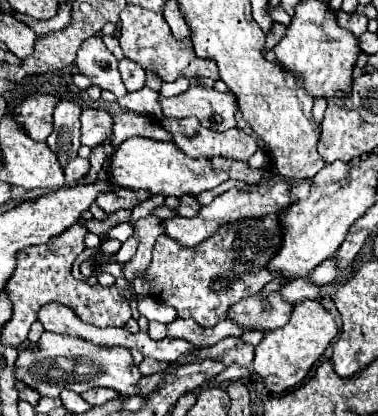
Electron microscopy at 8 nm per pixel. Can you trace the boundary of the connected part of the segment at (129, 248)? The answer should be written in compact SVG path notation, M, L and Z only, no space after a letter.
M129 238L127 242L121 244L119 252L113 254L113 262L129 262L135 256L135 250L137 250L137 240Z

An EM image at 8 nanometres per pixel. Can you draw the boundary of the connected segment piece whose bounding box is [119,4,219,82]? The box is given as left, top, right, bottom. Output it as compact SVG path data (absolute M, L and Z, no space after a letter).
M127 4L121 10L121 38L119 44L123 48L125 58L141 64L145 70L155 70L163 82L173 82L181 76L207 76L211 80L219 80L219 70L217 64L209 58L199 58L193 52L191 40L177 42L171 34L169 24L165 24L165 18L161 14L149 12L145 8Z

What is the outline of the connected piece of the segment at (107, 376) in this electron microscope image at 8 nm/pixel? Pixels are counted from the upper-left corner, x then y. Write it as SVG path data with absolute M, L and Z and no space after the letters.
M43 332L39 338L39 348L33 344L27 350L19 350L15 362L15 378L21 380L25 386L35 388L41 396L59 396L63 388L83 394L89 388L105 386L113 388L121 394L135 394L137 380L141 378L139 368L133 364L131 352L125 348L101 348L77 336L65 336L55 332Z

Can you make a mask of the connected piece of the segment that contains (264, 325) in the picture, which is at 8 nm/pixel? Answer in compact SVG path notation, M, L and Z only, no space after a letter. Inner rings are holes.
M269 292L267 296L253 294L237 304L233 304L227 312L227 320L241 326L243 330L259 330L263 334L281 328L287 324L291 316L293 306L287 304L279 292ZM263 302L269 302L269 310L263 306Z

